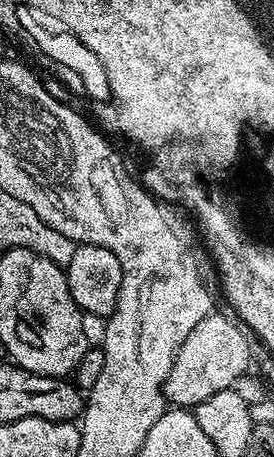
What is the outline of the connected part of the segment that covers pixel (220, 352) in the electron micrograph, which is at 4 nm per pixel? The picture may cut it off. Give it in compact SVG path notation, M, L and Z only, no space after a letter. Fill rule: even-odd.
M218 312L208 314L207 318L201 320L201 324L197 324L197 328L193 328L193 332L189 332L189 336L185 336L185 340L179 345L179 351L173 360L173 368L163 381L163 397L172 407L200 406L205 400L209 400L209 396L232 389L236 380L248 373L252 365L252 343L244 327L224 314Z

